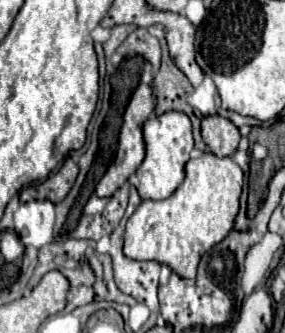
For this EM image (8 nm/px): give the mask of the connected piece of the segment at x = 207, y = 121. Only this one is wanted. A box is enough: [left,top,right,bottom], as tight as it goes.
[202,116,240,158]

